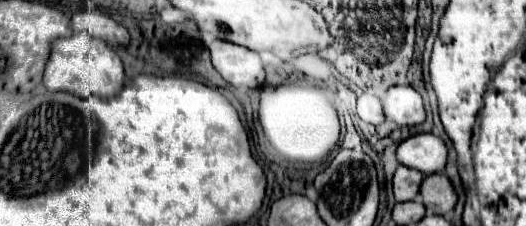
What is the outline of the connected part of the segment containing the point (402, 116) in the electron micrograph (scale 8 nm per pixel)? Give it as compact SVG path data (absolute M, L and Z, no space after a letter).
M410 85L388 89L384 97L384 113L398 125L418 125L426 119L422 97Z

